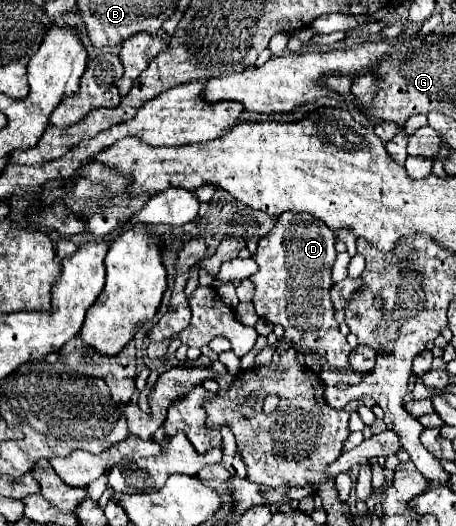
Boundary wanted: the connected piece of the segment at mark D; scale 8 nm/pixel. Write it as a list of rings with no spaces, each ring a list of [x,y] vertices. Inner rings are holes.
[[[284,212],[274,228],[258,240],[258,250],[254,252],[252,258],[258,264],[258,272],[250,276],[256,292],[254,292],[254,308],[260,318],[268,320],[270,324],[280,324],[284,326],[286,342],[292,342],[300,346],[304,352],[314,352],[322,356],[334,370],[346,368],[348,366],[348,354],[352,348],[346,342],[346,336],[338,332],[338,324],[334,320],[334,306],[330,300],[330,288],[332,288],[332,266],[336,260],[336,250],[334,250],[336,234],[318,218],[312,214],[294,214],[294,212]]]

